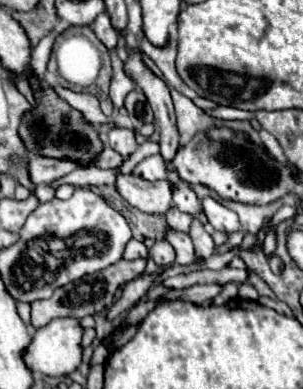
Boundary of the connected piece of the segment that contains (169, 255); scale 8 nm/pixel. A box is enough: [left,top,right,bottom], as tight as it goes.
[149,240,175,268]

